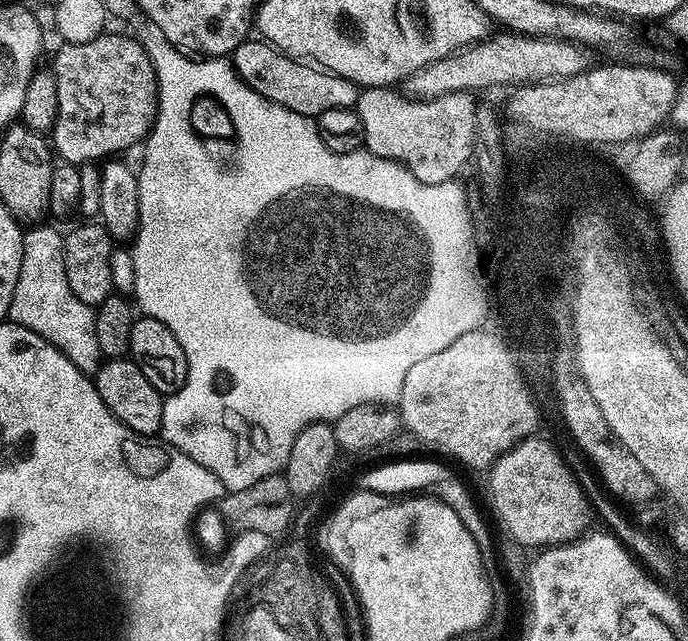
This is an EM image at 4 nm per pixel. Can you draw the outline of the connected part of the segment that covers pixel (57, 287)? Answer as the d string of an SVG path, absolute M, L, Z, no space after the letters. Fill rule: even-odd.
M32 226L24 232L24 253L22 266L18 270L18 282L14 286L14 298L10 302L8 316L11 323L26 326L26 330L34 330L59 352L64 352L70 362L74 362L77 370L85 376L95 377L100 368L102 357L98 350L98 338L94 334L93 305L82 302L82 298L70 290L70 282L66 282L66 266L64 265L64 236L52 228Z

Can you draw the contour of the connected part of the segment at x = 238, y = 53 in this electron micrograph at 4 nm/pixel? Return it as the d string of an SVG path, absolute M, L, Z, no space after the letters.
M263 38L243 40L231 52L230 59L232 67L236 69L242 82L246 82L246 86L262 94L262 98L278 102L278 106L286 106L286 110L294 110L303 116L315 118L326 110L355 108L356 99L361 93L361 89L354 82L333 72L326 72L311 62L287 56Z

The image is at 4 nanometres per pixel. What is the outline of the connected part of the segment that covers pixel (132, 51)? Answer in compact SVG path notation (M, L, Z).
M108 35L90 42L61 43L50 65L58 86L58 114L50 144L63 163L79 166L124 154L120 152L136 143L137 147L147 137L156 121L158 94L152 59L131 35Z

